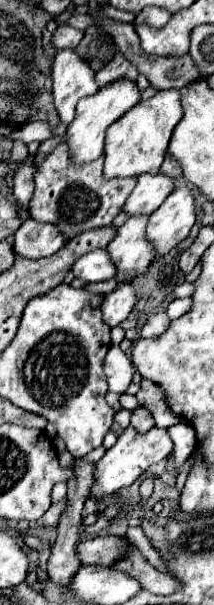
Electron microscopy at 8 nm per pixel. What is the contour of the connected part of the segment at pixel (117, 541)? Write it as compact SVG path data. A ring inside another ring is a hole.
M99 535L87 541L81 541L77 547L79 563L83 565L111 565L125 555L125 541L121 537Z

